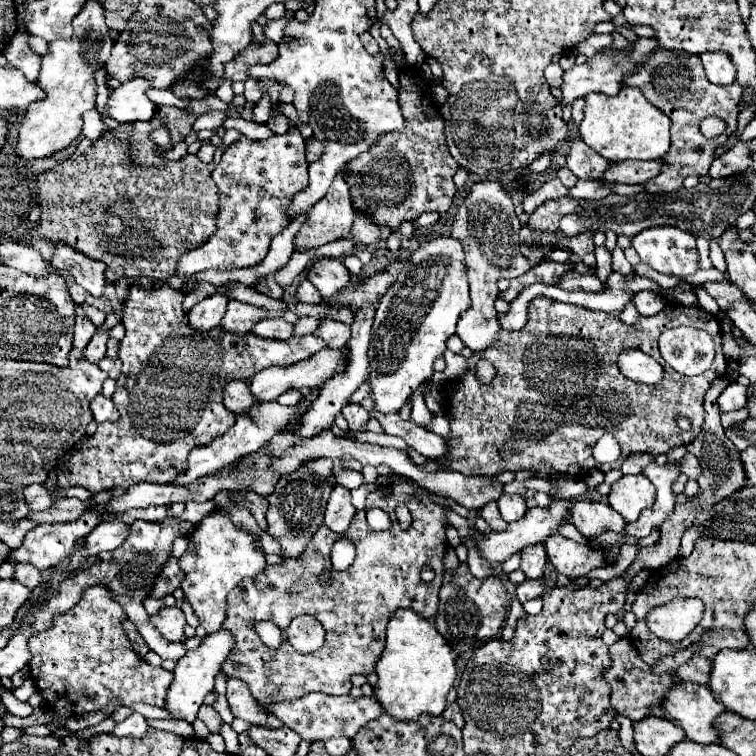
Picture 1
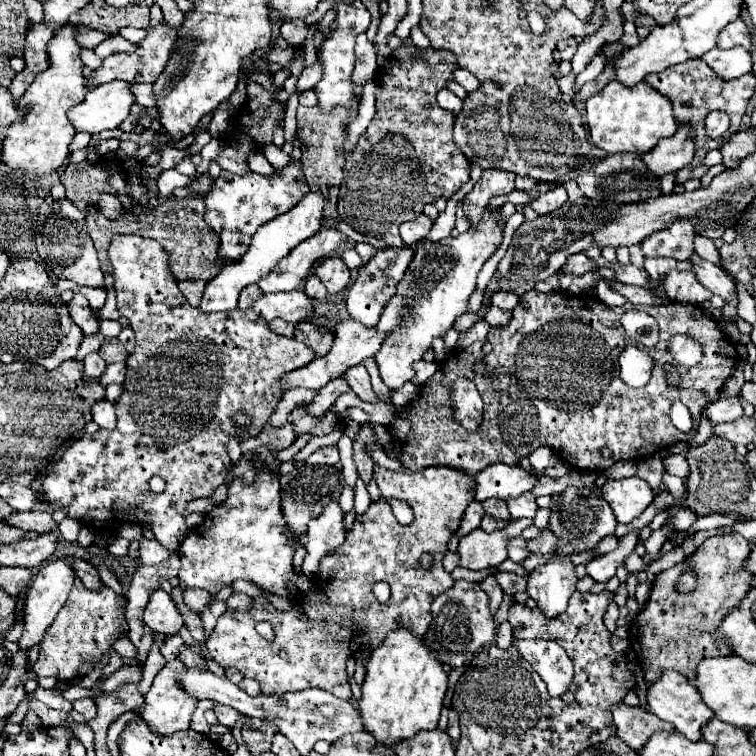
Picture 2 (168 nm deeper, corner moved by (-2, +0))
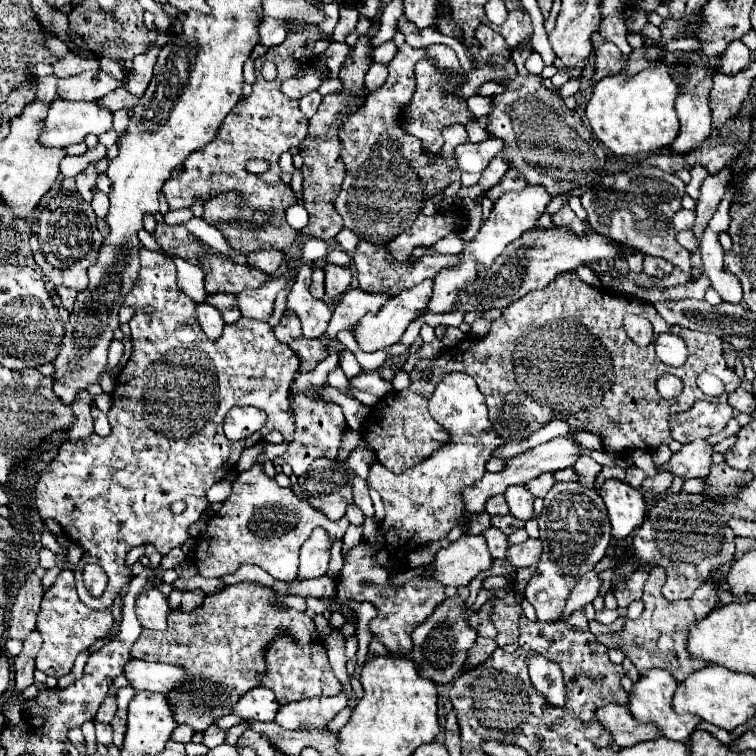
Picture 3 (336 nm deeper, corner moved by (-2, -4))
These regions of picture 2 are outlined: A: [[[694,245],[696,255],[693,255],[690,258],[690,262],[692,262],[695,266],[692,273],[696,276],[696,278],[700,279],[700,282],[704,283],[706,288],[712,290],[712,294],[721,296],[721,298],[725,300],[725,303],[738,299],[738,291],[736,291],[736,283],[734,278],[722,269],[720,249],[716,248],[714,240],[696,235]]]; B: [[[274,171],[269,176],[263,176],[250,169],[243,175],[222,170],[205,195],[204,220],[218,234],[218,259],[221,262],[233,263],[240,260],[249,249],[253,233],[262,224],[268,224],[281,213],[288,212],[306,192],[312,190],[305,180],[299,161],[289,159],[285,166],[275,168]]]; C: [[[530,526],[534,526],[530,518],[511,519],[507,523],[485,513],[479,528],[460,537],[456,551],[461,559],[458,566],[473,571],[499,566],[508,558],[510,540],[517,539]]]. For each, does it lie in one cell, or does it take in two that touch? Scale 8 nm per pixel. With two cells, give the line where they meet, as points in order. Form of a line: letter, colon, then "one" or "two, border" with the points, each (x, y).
A: two, border (696, 255), (709, 261), (721, 267)
B: one
C: two, border (508, 523), (490, 532), (483, 530), (480, 526)

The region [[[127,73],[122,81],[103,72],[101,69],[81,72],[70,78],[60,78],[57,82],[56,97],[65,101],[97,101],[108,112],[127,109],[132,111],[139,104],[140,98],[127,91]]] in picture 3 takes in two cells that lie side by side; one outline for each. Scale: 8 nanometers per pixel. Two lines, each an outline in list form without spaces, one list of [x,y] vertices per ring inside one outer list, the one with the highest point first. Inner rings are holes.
[[[101,69],[81,72],[70,78],[60,78],[57,82],[56,97],[65,101],[93,102],[117,88],[125,87],[127,73],[122,81],[103,72]]]
[[[121,87],[117,88],[114,92],[110,92],[110,94],[106,94],[101,98],[96,100],[98,105],[105,106],[108,112],[115,112],[115,110],[127,109],[128,111],[132,111],[132,108],[135,108],[137,104],[139,104],[140,98],[133,96],[127,91],[126,88]]]

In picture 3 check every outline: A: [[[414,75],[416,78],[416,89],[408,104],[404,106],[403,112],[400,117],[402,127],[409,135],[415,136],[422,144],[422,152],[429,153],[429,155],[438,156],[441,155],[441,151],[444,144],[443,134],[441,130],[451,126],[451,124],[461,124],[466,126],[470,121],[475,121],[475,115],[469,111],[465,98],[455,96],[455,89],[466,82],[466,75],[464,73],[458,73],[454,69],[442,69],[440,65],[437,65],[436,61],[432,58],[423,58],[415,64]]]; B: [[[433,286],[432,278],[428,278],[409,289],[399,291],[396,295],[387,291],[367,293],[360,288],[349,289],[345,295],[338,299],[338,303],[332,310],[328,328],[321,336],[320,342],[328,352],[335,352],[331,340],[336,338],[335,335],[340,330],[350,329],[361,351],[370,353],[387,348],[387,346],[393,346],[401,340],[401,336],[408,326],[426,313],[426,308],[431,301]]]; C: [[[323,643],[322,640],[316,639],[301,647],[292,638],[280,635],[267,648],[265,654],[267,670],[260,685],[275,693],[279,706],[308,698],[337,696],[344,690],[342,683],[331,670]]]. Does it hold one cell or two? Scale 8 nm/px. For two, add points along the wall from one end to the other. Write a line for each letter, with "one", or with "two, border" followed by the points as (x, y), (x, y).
A: one
B: two, border (394, 295), (375, 312), (367, 311), (349, 328)
C: one

